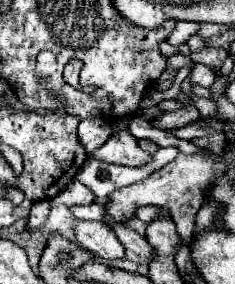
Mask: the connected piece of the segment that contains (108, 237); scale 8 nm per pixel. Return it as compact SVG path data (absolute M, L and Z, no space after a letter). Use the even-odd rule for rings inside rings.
M76 220L72 228L76 242L90 250L92 254L104 258L104 260L114 260L114 258L124 258L124 246L118 242L116 234L102 222L90 222L90 220Z

